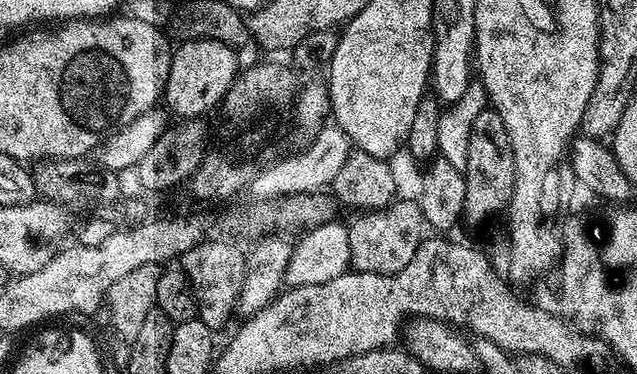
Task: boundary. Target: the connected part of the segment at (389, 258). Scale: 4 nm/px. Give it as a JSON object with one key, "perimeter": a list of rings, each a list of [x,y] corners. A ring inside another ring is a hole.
{"perimeter":[[[393,201],[382,210],[369,210],[356,216],[348,226],[350,266],[358,274],[397,274],[414,260],[426,237],[426,223],[419,201]]]}

